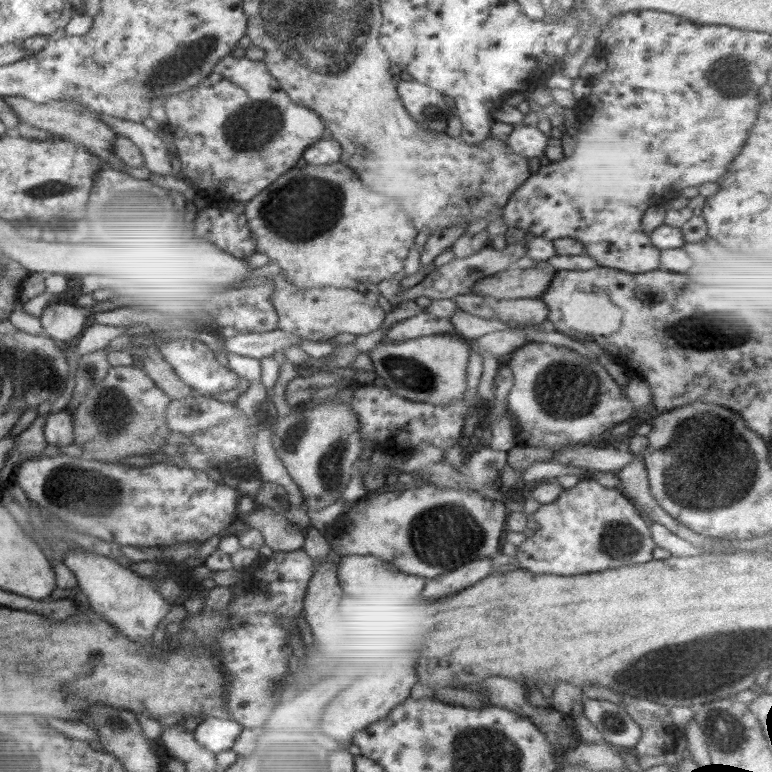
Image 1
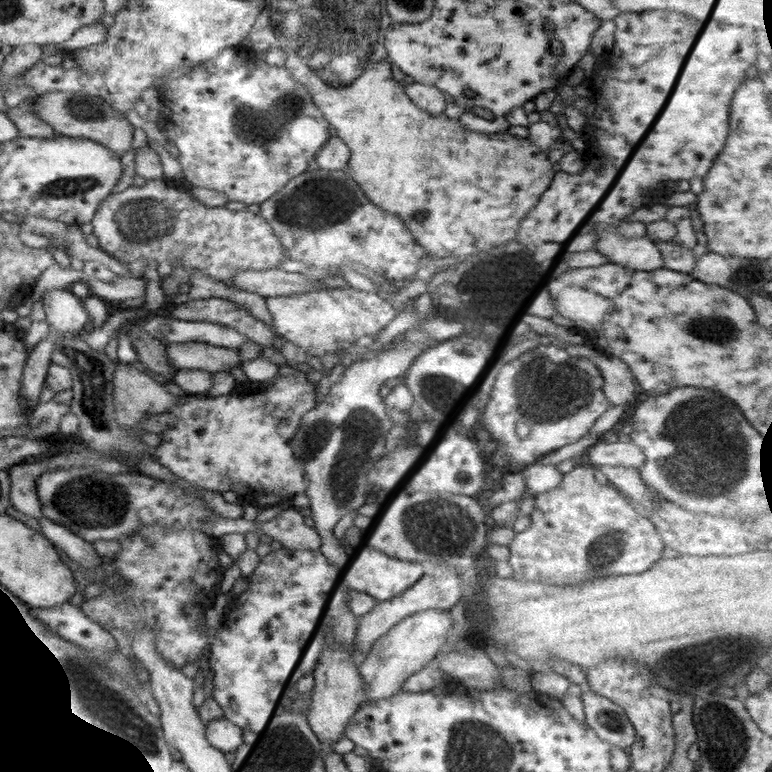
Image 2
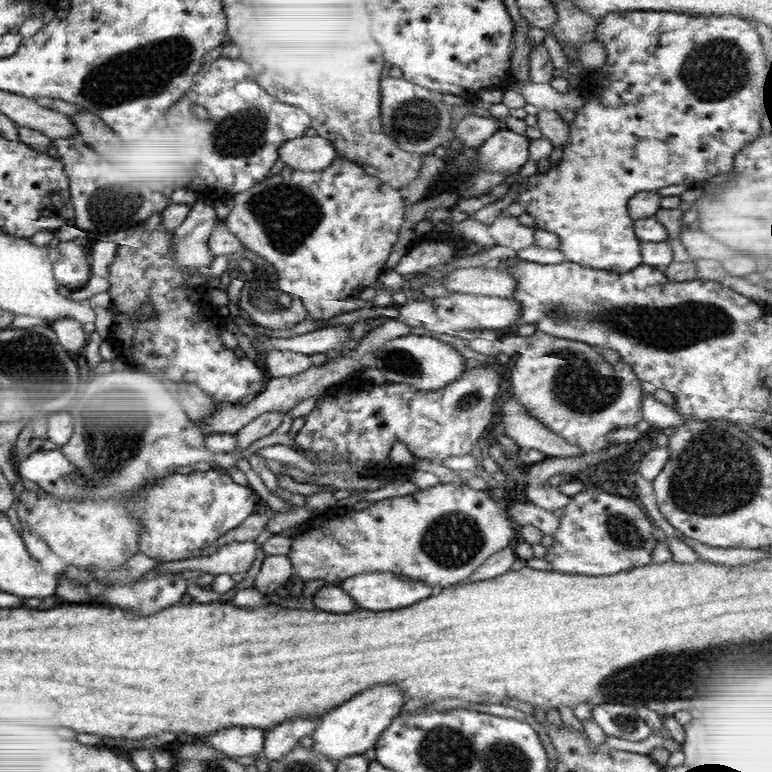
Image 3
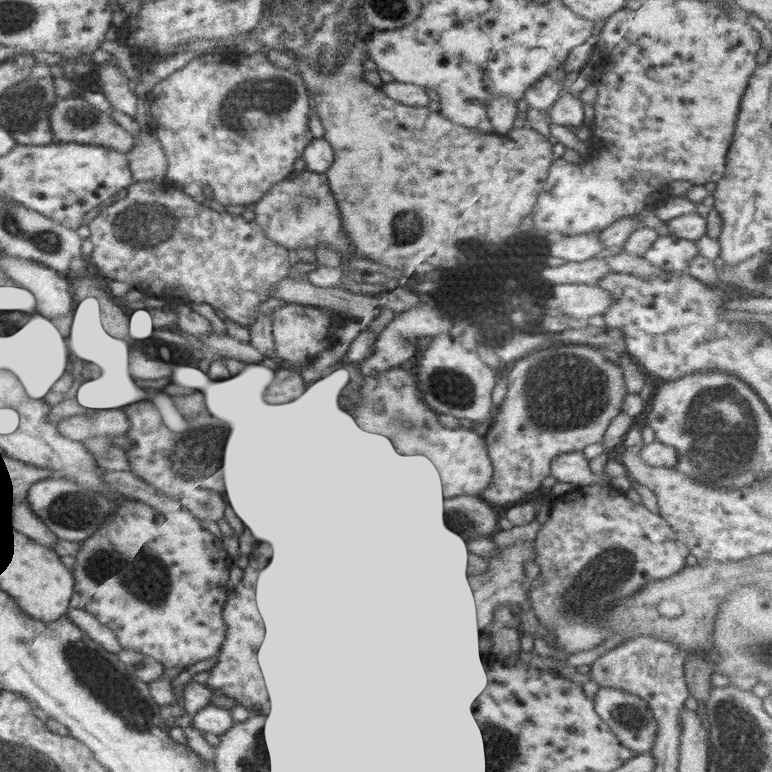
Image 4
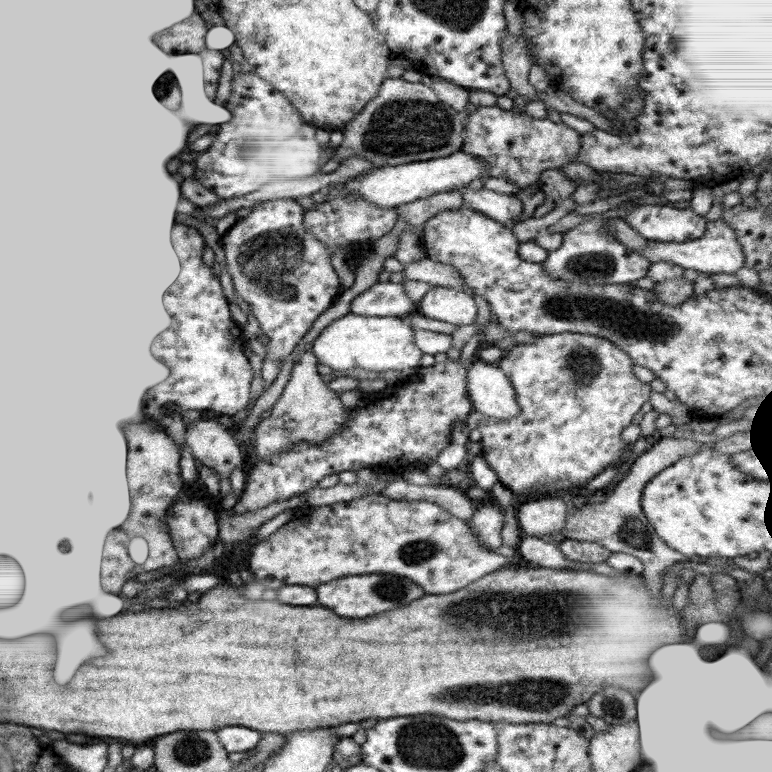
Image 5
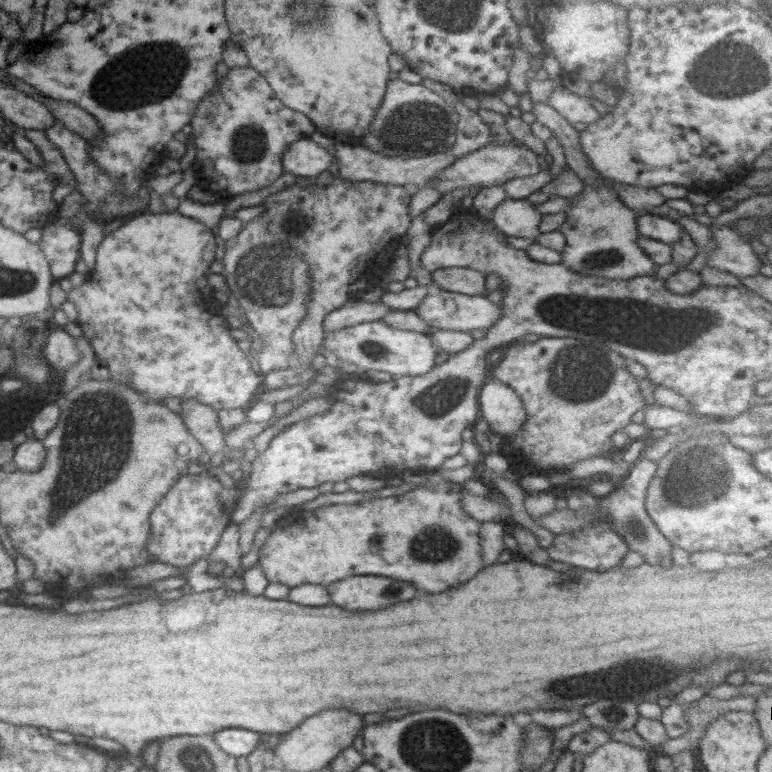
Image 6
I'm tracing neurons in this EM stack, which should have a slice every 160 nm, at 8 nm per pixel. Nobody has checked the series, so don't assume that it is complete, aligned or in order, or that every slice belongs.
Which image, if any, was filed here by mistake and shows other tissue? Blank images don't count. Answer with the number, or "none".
none

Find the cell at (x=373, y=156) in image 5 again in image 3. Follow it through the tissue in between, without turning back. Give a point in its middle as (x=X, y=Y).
(x=413, y=118)

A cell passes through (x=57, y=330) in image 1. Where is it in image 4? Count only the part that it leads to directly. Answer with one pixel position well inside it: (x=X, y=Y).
(x=48, y=292)

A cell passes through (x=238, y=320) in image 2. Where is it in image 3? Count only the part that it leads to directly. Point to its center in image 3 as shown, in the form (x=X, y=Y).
(x=272, y=297)

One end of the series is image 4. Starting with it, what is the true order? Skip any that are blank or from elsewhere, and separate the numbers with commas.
4, 2, 1, 3, 6, 5

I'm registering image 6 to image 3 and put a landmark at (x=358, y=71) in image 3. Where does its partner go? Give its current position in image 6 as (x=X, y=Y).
(x=370, y=74)

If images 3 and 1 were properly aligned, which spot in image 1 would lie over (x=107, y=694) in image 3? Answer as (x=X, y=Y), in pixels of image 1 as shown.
(x=95, y=691)

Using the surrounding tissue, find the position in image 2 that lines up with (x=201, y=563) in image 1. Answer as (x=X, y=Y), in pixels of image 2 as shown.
(x=209, y=568)

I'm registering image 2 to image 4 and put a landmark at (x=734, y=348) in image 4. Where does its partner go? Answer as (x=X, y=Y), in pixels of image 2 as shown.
(x=720, y=351)

